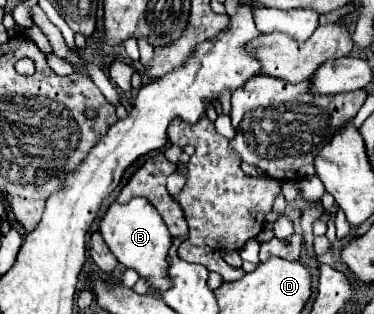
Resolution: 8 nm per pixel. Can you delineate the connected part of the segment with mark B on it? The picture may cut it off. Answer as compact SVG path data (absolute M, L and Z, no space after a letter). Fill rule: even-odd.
M131 199L127 205L119 205L117 201L111 203L105 217L99 223L99 233L103 235L107 247L117 257L117 261L129 269L135 269L141 279L147 281L149 291L163 293L171 289L169 279L169 263L167 253L171 249L171 235L167 235L167 227L163 227L163 219L147 199Z

